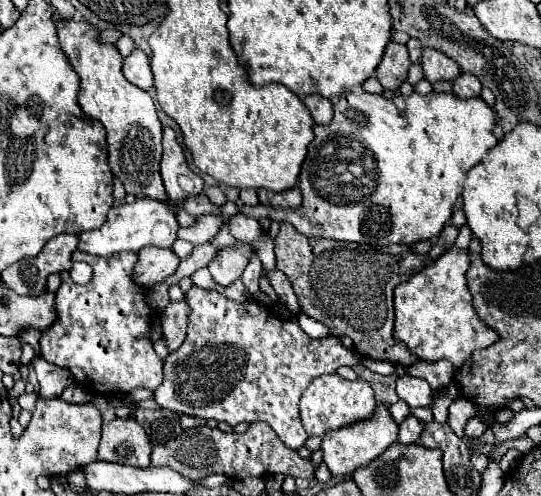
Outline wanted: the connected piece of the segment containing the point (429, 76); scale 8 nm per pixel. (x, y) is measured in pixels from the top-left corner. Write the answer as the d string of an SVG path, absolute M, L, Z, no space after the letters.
M423 49L423 73L429 83L435 83L435 81L457 79L461 69L451 57L447 57L435 49Z

